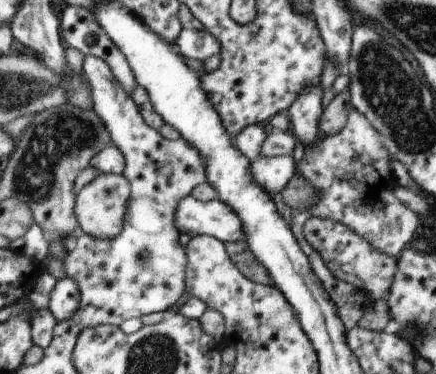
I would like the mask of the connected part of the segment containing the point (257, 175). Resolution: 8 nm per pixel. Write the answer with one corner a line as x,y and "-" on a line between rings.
292,155
271,158
257,156
250,163
250,175
258,187
261,187
266,195
275,195
276,197
280,196
284,185
292,179
294,171

